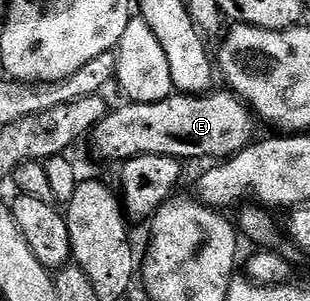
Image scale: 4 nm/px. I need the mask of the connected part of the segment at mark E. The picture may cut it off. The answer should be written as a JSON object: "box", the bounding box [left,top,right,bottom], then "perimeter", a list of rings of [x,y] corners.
{"box":[89,90,257,162],"perimeter":[[[212,90],[202,96],[188,96],[186,94],[172,94],[163,97],[157,102],[123,102],[119,109],[108,111],[104,120],[89,133],[91,148],[103,160],[116,160],[122,162],[131,160],[141,154],[161,154],[171,156],[174,160],[188,162],[187,160],[203,160],[206,156],[219,156],[215,158],[230,158],[245,150],[257,139],[255,124],[257,117],[234,92],[230,90]]]}

